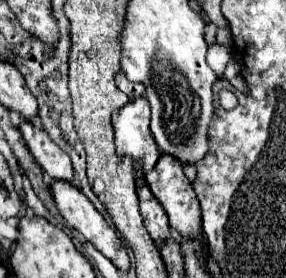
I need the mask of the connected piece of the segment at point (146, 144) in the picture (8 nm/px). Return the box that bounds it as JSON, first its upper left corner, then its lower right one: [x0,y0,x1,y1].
[112,98,162,174]

